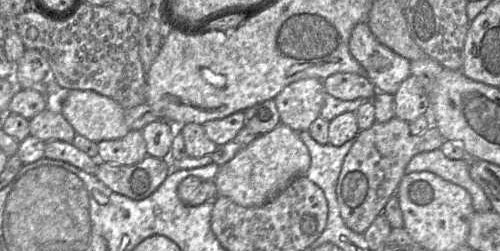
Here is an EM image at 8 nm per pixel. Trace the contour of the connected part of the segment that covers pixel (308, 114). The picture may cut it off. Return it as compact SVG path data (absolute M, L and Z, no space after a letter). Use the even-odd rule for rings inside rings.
M316 78L289 84L273 99L281 123L296 132L308 131L320 116L325 94L323 81Z

